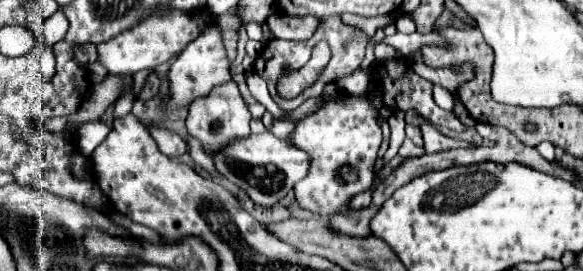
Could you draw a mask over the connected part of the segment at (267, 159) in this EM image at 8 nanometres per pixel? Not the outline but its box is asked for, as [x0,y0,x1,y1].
[213,132,311,206]

